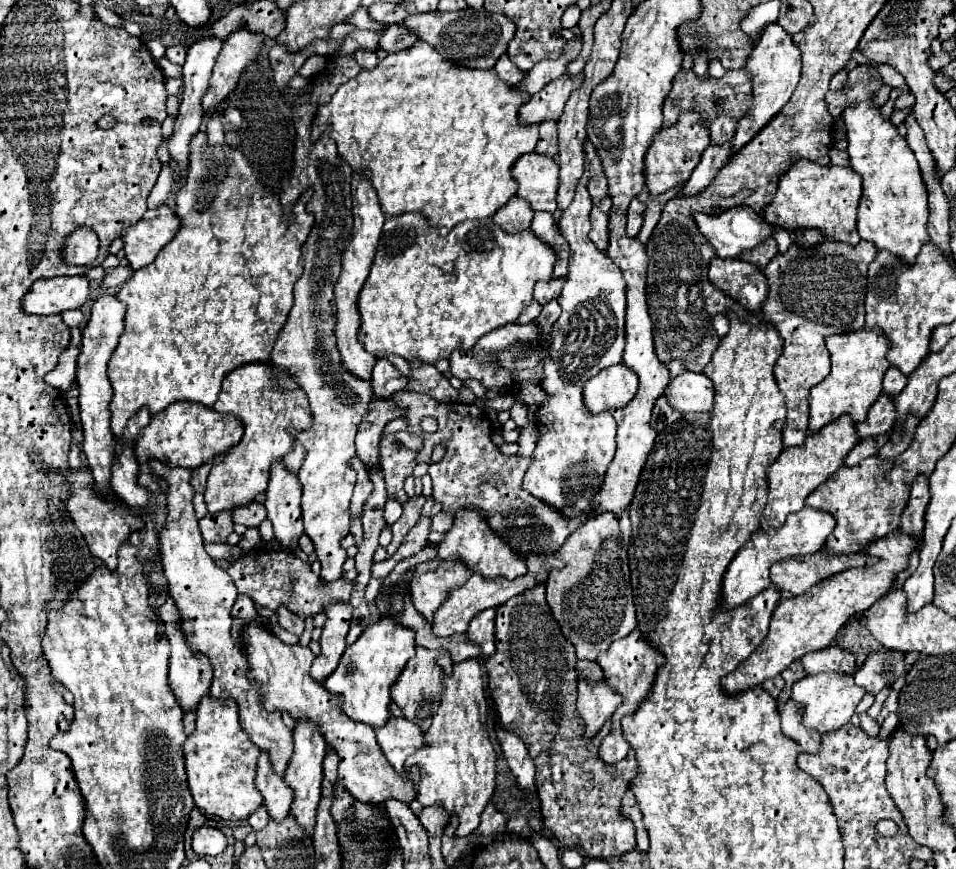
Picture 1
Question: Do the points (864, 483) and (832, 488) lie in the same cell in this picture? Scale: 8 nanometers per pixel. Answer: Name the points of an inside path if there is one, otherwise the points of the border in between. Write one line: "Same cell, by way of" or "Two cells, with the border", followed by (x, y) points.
Same cell, by way of (838, 494)

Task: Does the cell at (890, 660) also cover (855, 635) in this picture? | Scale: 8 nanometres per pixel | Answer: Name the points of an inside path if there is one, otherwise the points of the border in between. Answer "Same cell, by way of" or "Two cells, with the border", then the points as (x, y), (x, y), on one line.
Two cells, with the border (861, 665), (865, 662), (866, 656), (869, 653), (872, 653), (873, 651), (885, 650)

